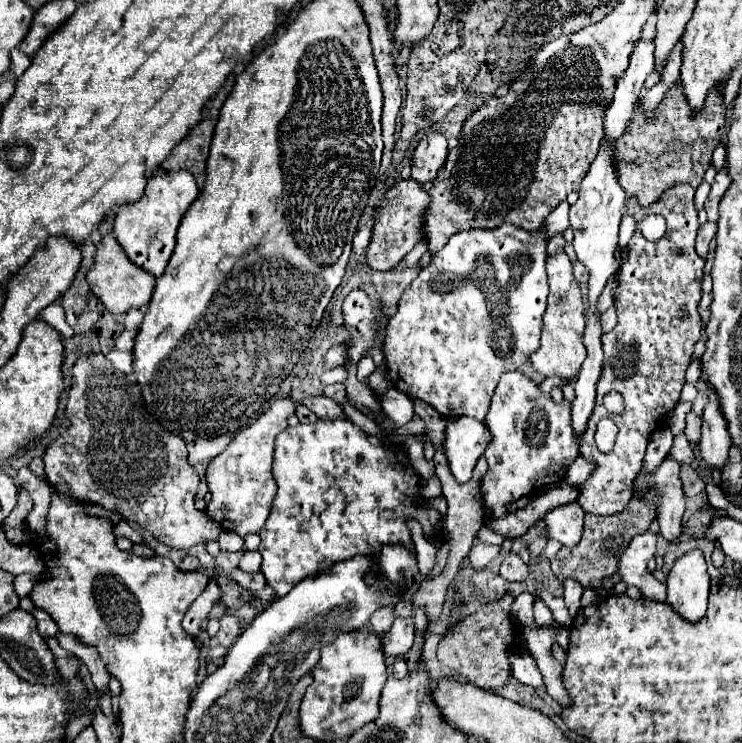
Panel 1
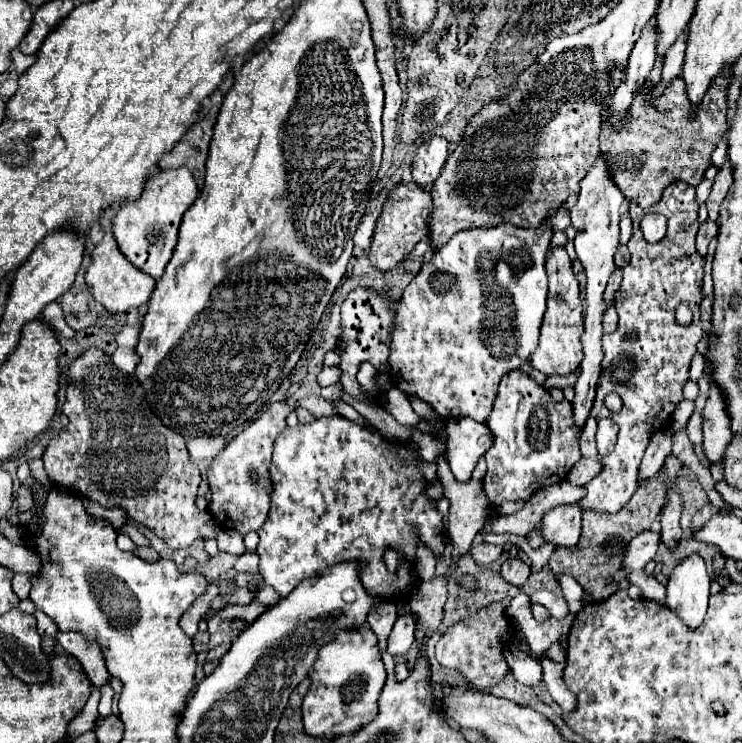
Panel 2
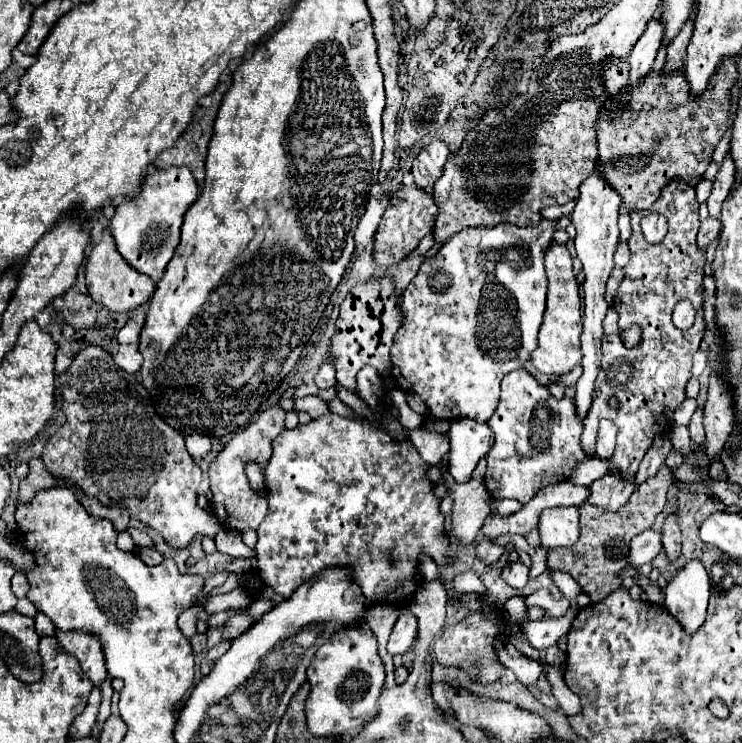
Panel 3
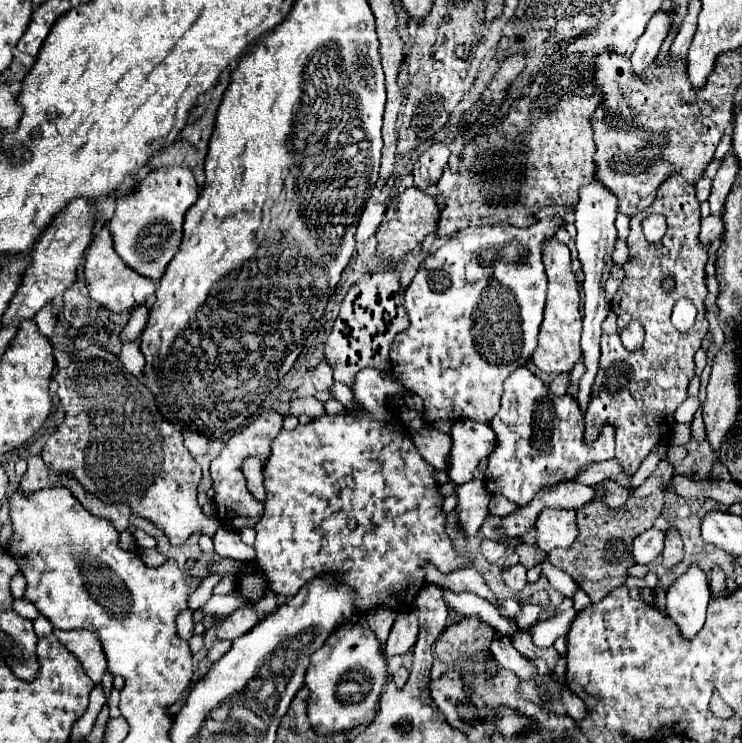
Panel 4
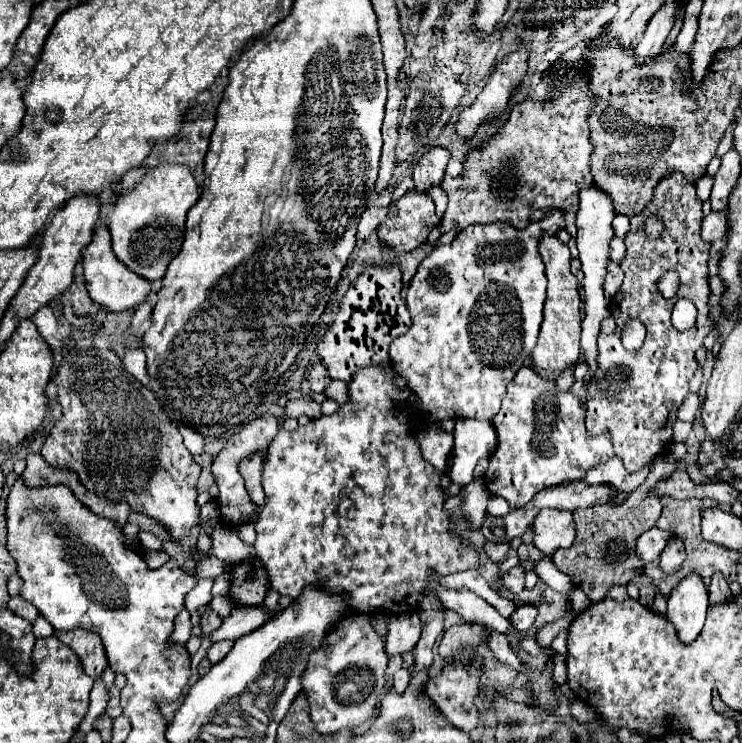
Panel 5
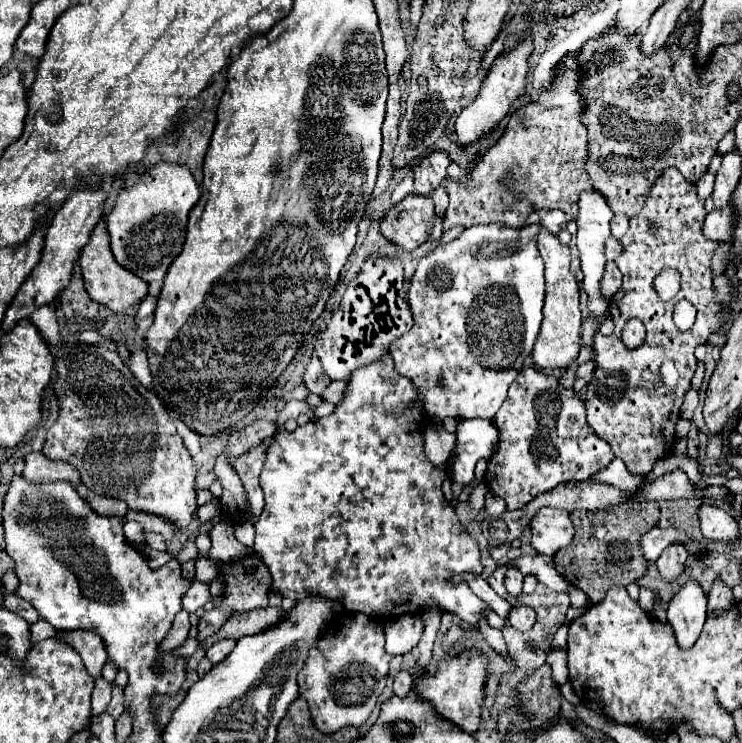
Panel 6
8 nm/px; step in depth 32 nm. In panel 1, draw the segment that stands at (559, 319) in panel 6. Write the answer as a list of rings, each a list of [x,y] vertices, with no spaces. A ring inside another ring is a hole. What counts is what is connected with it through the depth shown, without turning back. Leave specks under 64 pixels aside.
[[[562,248],[554,256],[548,256],[546,272],[548,272],[548,286],[550,286],[548,308],[544,314],[540,348],[530,356],[530,362],[532,362],[532,368],[544,376],[572,378],[578,374],[578,370],[586,358],[586,350],[582,344],[582,336],[584,336],[584,328],[586,328],[582,292],[580,292],[578,280],[572,274],[572,262]]]

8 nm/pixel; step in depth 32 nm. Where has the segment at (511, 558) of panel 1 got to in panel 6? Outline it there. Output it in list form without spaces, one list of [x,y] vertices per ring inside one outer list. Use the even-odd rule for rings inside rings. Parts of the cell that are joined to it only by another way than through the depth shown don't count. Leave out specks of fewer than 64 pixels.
[[[510,568],[510,570],[506,572],[504,586],[506,586],[506,590],[508,590],[512,596],[520,596],[520,594],[522,594],[522,582],[524,582],[524,576],[522,576],[516,568]]]

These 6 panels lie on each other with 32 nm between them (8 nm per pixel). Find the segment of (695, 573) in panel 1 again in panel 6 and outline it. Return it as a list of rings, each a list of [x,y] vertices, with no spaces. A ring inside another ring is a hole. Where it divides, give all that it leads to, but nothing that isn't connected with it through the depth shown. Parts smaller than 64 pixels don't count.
[[[690,580],[672,598],[668,606],[668,624],[674,628],[674,636],[680,648],[688,650],[696,644],[702,626],[706,622],[706,594],[700,584]]]

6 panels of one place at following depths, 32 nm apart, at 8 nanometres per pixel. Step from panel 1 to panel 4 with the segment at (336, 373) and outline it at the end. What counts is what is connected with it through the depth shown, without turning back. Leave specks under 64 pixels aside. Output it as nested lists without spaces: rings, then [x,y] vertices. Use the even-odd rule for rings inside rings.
[[[320,362],[314,372],[312,372],[312,384],[316,390],[328,390],[332,386],[334,378],[332,378],[332,368],[324,362]]]

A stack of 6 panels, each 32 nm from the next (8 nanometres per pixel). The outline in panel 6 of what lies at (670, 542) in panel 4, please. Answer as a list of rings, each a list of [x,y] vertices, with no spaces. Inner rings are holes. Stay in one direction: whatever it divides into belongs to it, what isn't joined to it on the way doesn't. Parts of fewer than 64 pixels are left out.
[[[674,544],[670,548],[666,548],[662,552],[662,556],[656,560],[656,568],[662,576],[664,582],[672,582],[676,580],[682,572],[684,572],[684,562],[686,562],[688,554],[686,554],[686,548],[682,548],[682,544]]]

